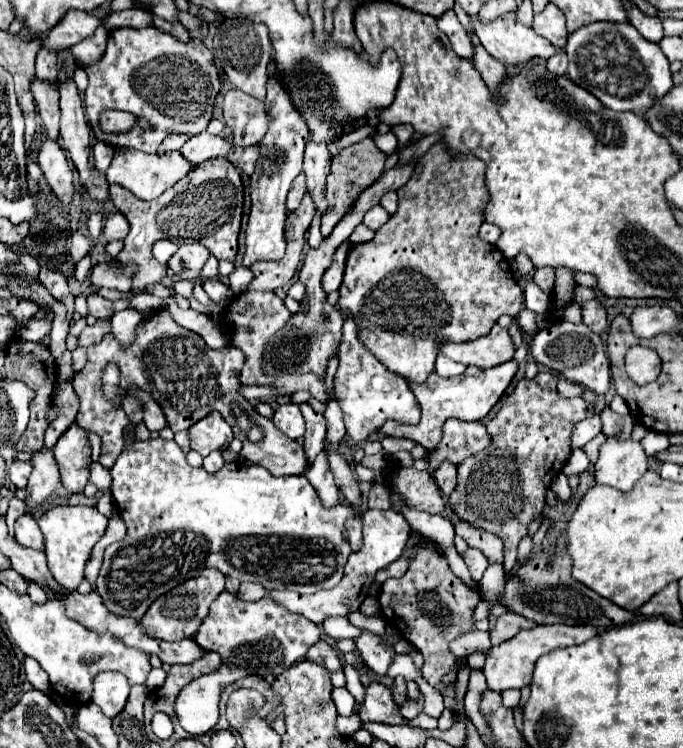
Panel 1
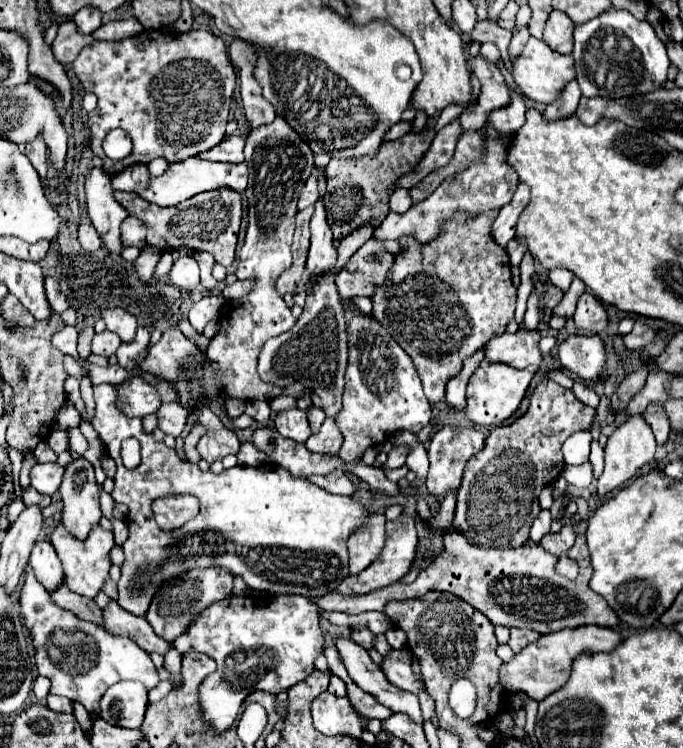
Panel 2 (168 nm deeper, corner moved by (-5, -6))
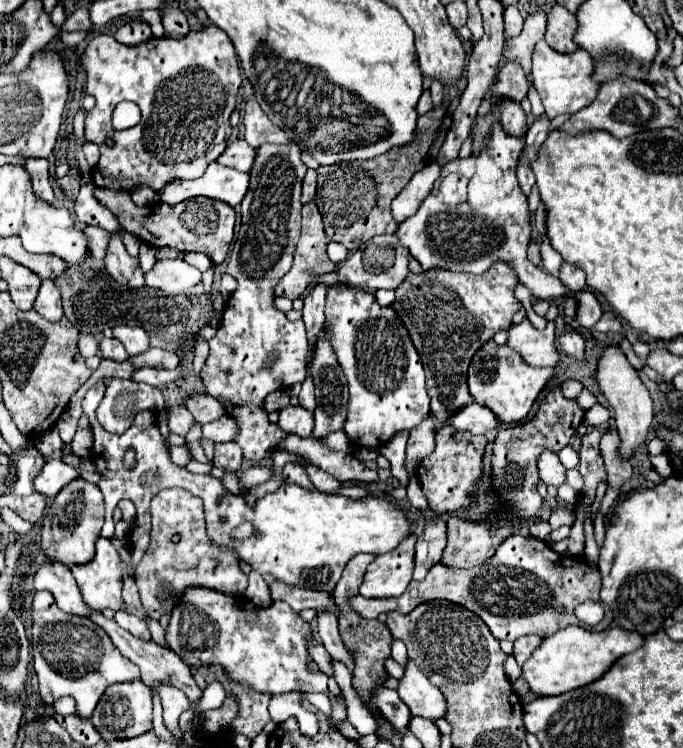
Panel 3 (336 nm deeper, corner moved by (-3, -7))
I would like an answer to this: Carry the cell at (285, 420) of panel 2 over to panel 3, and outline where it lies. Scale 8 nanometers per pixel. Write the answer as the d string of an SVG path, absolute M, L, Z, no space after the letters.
M285 405L279 411L279 423L283 431L295 433L299 437L311 437L313 431L313 413L301 405Z

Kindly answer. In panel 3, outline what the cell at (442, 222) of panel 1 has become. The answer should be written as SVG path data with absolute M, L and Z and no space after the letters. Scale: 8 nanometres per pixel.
M495 263L491 271L483 275L453 273L445 269L431 269L419 275L409 273L403 285L395 289L397 299L393 307L409 329L421 355L431 397L431 413L441 425L449 423L459 409L473 403L467 389L467 367L479 347L497 331L511 327L511 319L521 307L513 295L517 281L511 267Z

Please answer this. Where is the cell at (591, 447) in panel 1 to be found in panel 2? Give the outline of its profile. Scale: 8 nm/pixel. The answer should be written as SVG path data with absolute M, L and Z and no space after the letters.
M585 462L579 466L565 466L563 478L577 488L587 488L593 478L593 466L591 466L591 462Z

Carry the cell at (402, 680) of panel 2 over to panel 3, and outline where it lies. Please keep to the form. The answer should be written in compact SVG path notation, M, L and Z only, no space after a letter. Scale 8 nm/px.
M409 661L409 665L405 667L405 677L399 681L397 691L413 715L435 721L445 717L447 713L443 693L415 667L413 661Z

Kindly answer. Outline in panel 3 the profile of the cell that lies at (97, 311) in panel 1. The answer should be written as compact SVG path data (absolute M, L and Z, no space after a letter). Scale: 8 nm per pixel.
M119 325L119 327L113 327L113 335L115 339L119 339L127 353L131 357L135 355L141 355L145 351L149 351L151 343L149 343L149 335L141 329L141 327L129 327L129 325Z

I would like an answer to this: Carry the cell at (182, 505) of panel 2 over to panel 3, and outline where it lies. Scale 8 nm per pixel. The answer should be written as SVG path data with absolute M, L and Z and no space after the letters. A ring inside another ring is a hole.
M163 489L151 501L151 519L151 541L137 565L135 583L139 587L141 603L153 619L171 611L181 593L193 585L217 589L227 595L245 595L247 575L239 567L239 555L235 555L235 551L227 551L227 547L215 547L215 543L207 539L203 503L199 497L183 489ZM173 535L181 535L181 541L173 543Z

